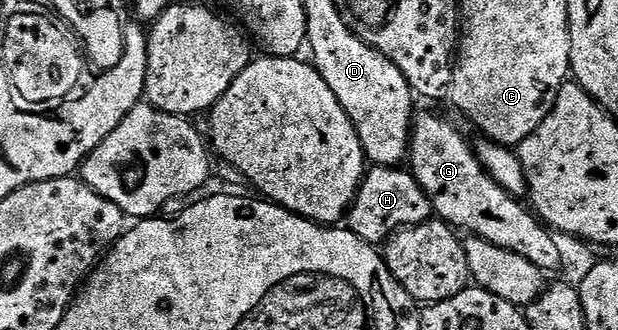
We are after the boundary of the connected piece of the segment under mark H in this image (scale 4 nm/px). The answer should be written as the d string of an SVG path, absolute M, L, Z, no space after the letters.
M370 166L357 191L357 198L349 209L347 227L364 243L381 245L392 239L398 231L429 222L433 214L433 202L408 170Z

